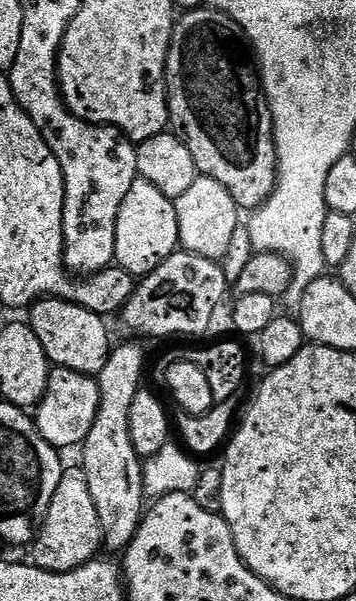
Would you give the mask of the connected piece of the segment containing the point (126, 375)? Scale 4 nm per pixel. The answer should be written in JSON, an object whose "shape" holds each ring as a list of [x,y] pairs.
{"shape":[[[130,342],[134,343],[126,343],[123,347],[115,346],[111,350],[104,369],[96,377],[102,394],[100,409],[96,413],[96,425],[92,425],[92,433],[88,433],[86,442],[80,448],[80,466],[86,472],[88,488],[91,489],[92,499],[99,513],[105,550],[118,553],[125,552],[129,547],[144,514],[144,463],[138,458],[130,440],[128,409],[132,409],[132,401],[143,386],[142,370],[146,367],[146,351],[138,344],[141,342]]]}

